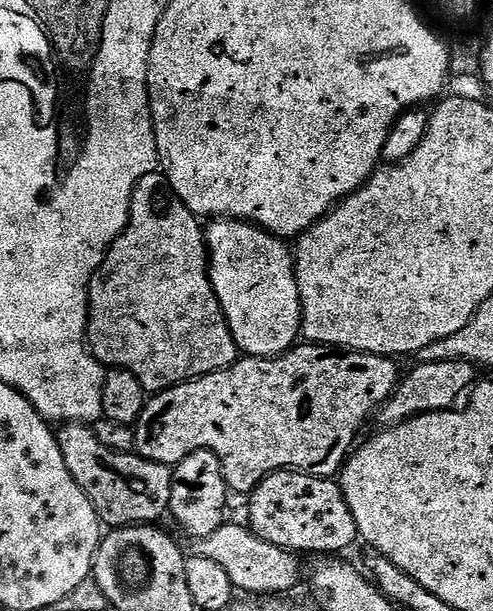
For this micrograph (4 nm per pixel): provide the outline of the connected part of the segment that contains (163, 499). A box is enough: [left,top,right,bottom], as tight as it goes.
[56,423,174,526]

